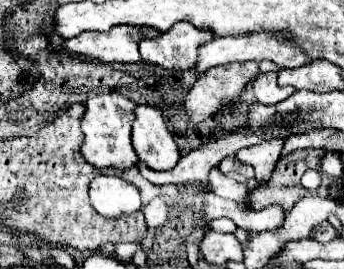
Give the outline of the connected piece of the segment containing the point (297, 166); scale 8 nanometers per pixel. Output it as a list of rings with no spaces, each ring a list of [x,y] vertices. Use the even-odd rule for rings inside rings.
[[[311,148],[311,150],[297,150],[285,158],[281,158],[273,170],[271,180],[259,184],[257,190],[249,192],[249,208],[263,210],[265,206],[279,204],[285,214],[293,208],[293,204],[309,194],[301,186],[301,176],[309,168],[321,168],[321,160],[327,148]]]

